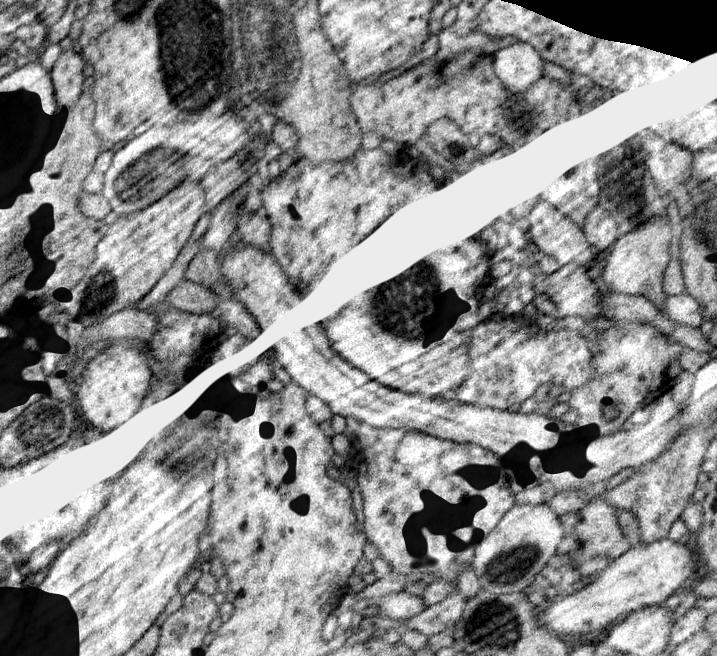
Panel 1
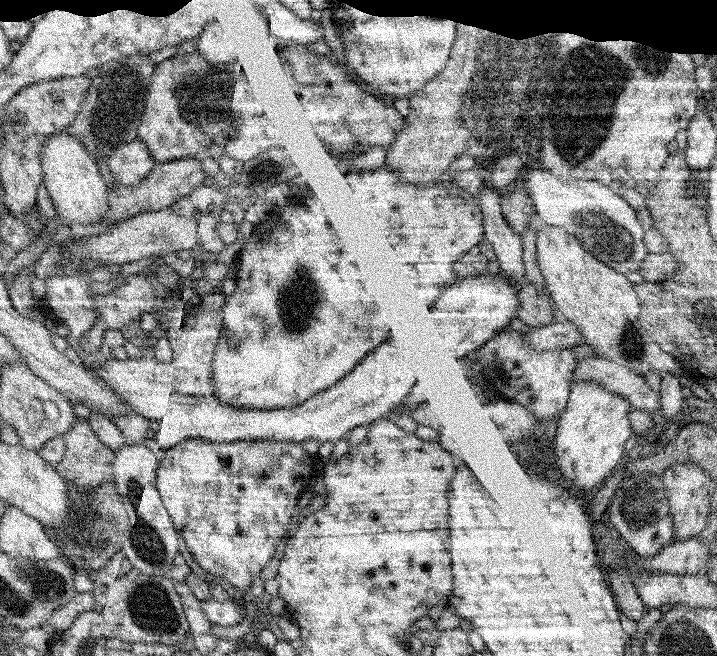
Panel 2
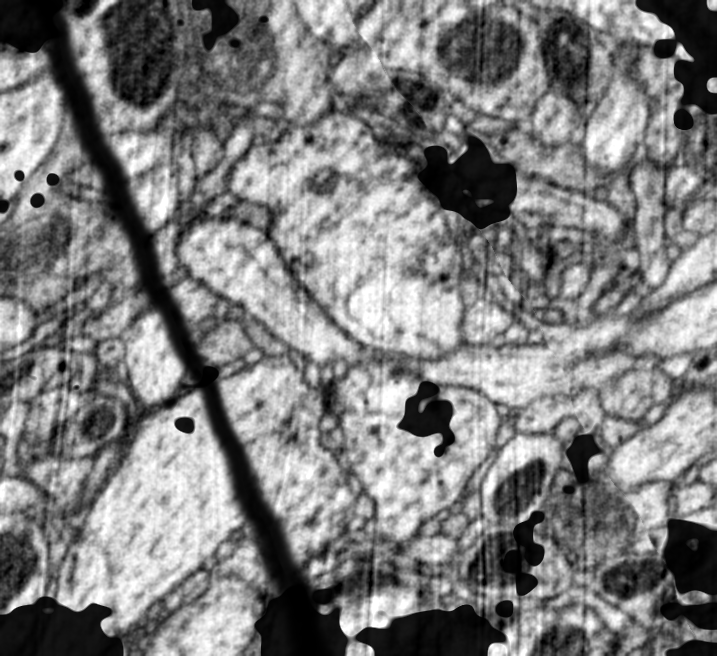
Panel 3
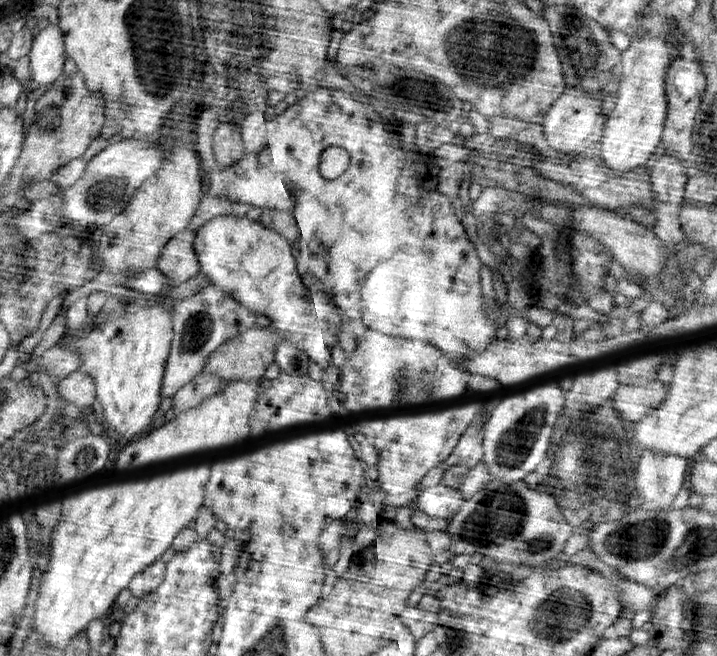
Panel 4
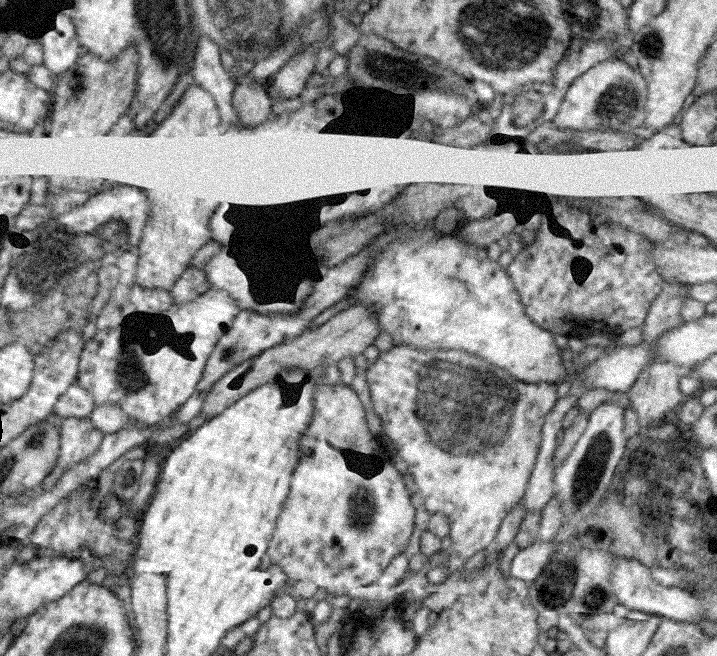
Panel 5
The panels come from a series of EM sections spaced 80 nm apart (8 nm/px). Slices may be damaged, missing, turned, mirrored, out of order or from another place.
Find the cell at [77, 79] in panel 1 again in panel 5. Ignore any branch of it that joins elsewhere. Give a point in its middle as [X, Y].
[60, 45]

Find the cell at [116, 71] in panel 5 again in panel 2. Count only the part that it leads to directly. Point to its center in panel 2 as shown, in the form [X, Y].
[708, 320]

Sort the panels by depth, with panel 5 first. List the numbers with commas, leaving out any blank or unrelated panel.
5, 4, 3, 2, 1

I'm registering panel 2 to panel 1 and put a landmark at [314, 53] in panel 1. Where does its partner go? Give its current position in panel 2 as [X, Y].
[450, 88]

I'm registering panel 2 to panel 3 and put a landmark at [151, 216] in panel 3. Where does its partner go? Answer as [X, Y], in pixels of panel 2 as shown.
[554, 268]

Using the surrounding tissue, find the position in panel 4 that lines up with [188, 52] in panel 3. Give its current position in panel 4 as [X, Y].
[205, 52]

